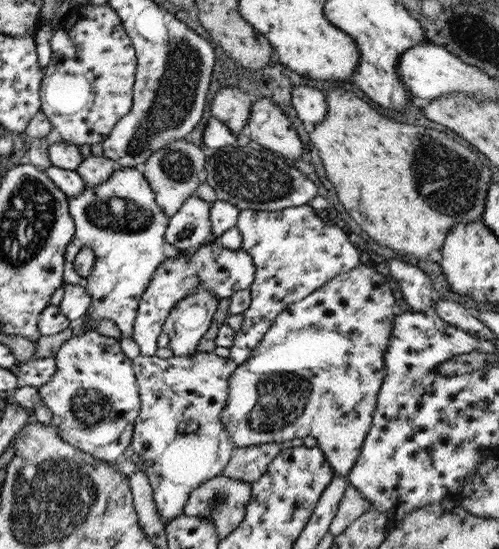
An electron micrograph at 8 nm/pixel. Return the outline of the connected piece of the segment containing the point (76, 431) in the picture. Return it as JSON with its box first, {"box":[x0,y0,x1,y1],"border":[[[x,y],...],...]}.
{"box":[37,325,140,462],"border":[[[94,325],[79,334],[72,334],[60,346],[53,358],[55,372],[42,387],[37,388],[38,395],[50,412],[60,439],[96,460],[118,462],[128,452],[133,423],[140,411],[140,398],[131,361],[120,352],[118,339],[99,334]]]}

